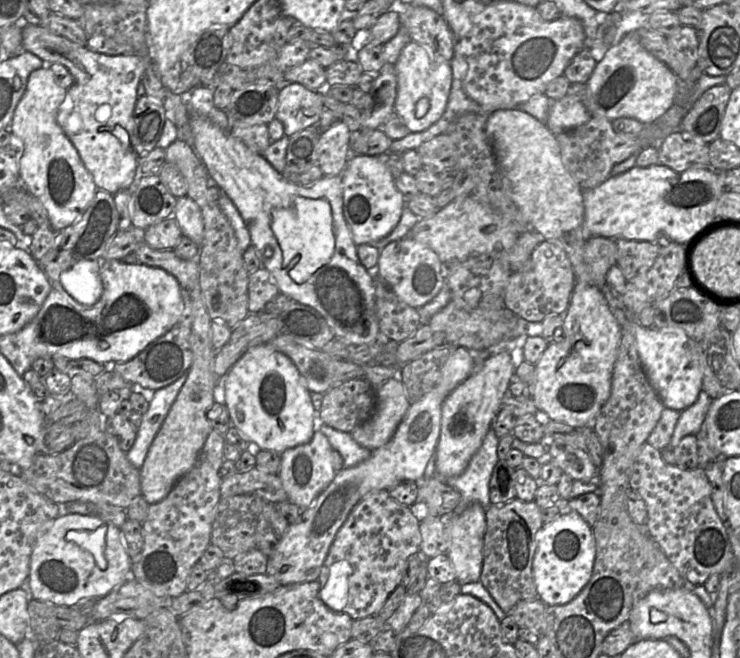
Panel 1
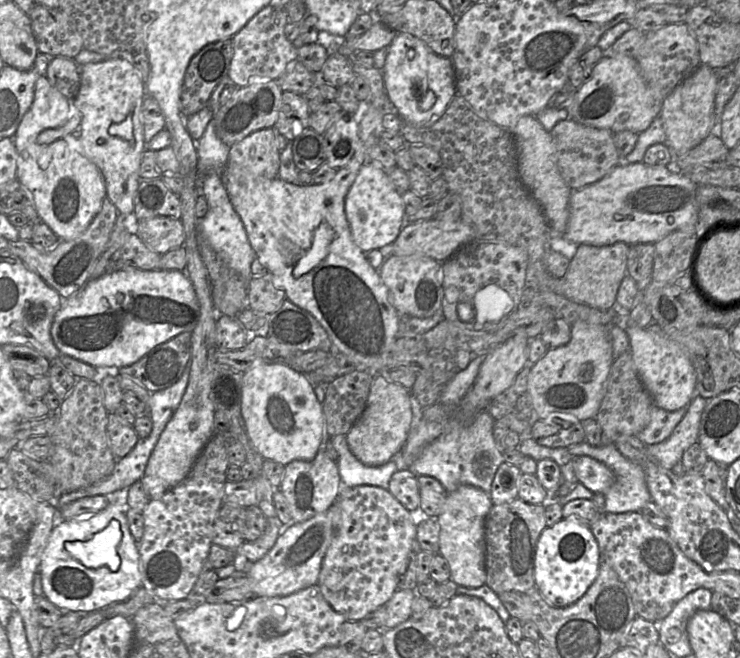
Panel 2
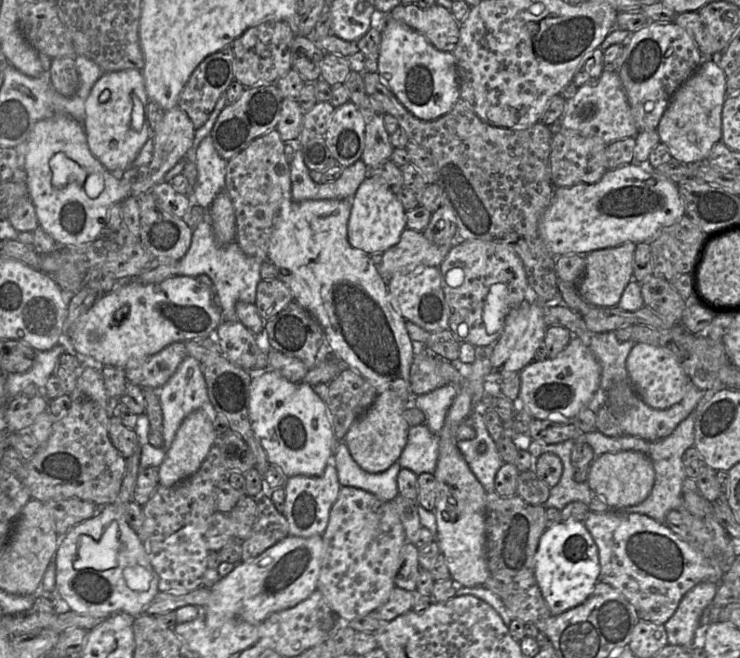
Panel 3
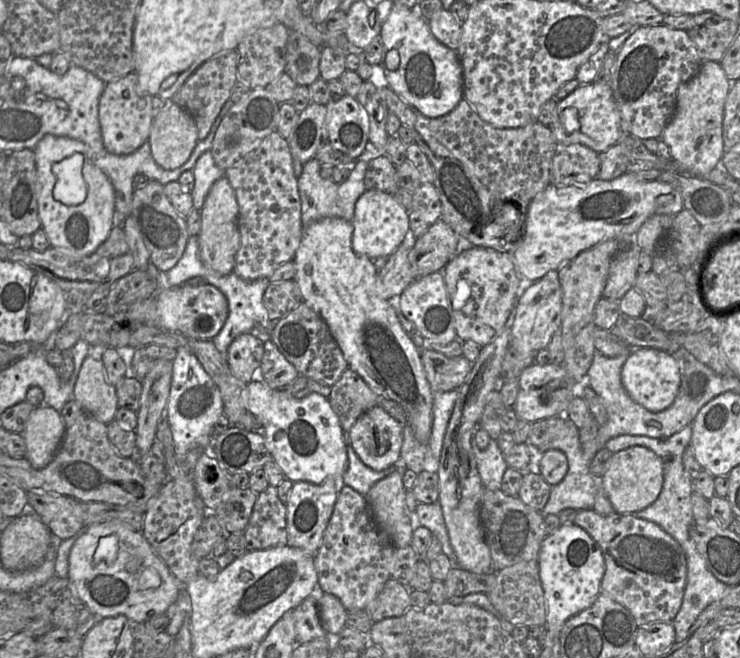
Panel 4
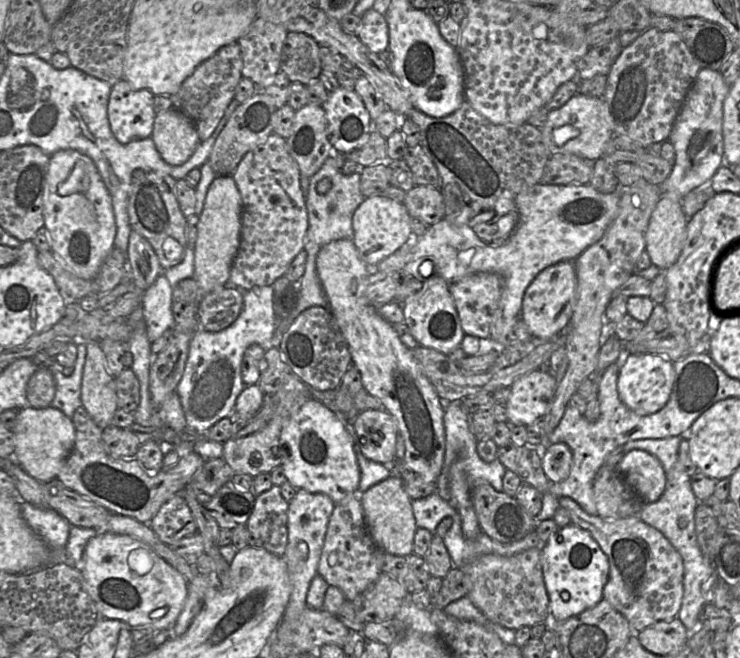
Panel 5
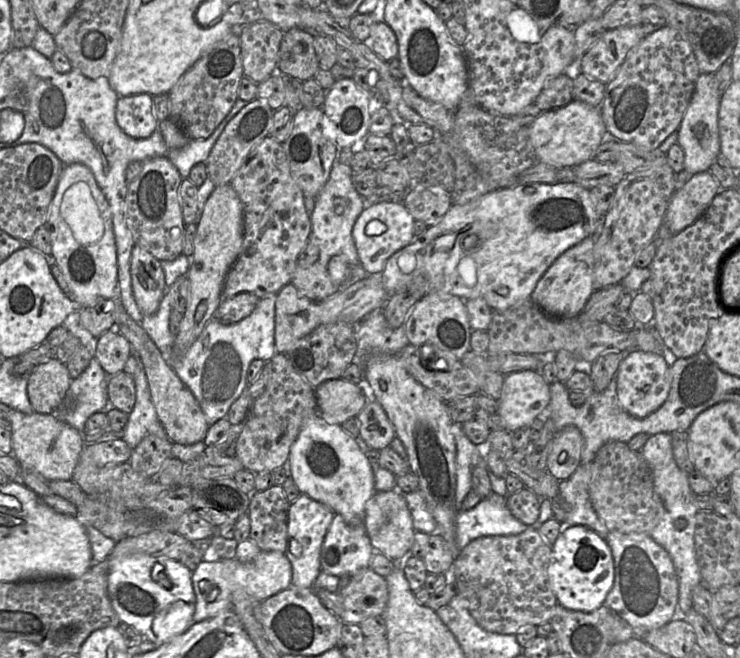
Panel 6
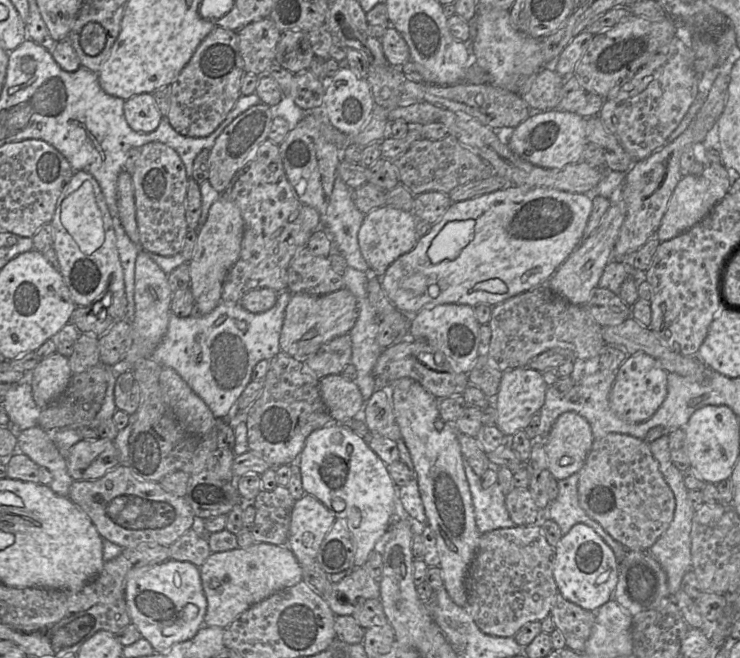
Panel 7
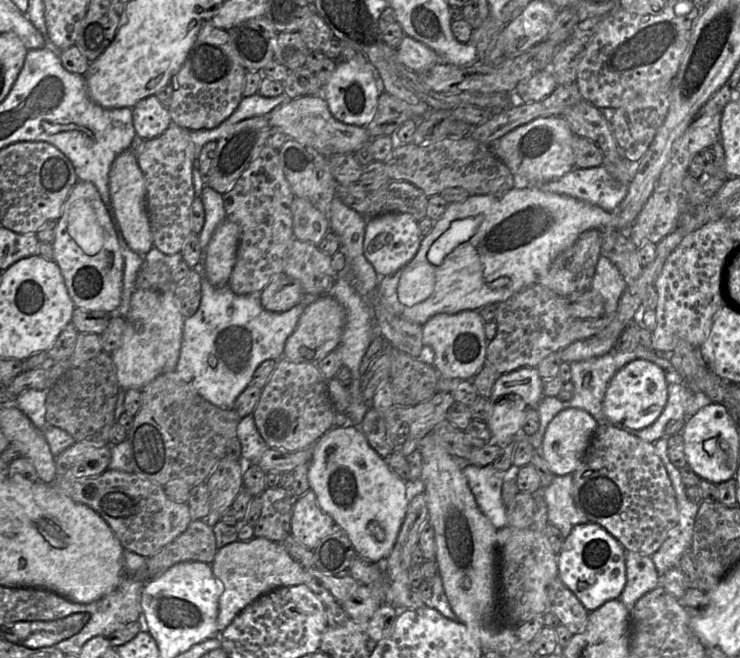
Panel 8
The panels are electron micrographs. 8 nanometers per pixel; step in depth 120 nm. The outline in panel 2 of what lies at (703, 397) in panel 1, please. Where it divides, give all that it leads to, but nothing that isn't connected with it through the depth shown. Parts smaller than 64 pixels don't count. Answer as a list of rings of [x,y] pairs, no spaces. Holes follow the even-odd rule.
[[[695,394],[671,435],[661,443],[647,445],[648,454],[662,467],[672,470],[681,462],[685,450],[698,441],[700,419],[706,403],[707,399]]]

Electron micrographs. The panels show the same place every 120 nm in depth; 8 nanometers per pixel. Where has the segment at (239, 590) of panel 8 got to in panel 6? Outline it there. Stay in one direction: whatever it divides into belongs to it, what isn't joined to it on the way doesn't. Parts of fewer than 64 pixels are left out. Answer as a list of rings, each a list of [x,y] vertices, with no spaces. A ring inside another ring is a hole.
[[[263,551],[247,563],[237,559],[201,561],[192,571],[192,585],[196,595],[194,622],[216,617],[219,613],[232,609],[231,596],[237,589],[243,589],[258,602],[289,588],[292,584],[292,566],[285,552]]]

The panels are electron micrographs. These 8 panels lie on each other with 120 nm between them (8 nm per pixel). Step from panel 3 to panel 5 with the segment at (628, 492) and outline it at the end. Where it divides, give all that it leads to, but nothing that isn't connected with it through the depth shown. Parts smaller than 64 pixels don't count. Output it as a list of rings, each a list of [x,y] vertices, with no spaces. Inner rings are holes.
[[[633,449],[616,467],[625,485],[644,504],[656,502],[666,486],[666,474],[660,461],[646,451]]]

